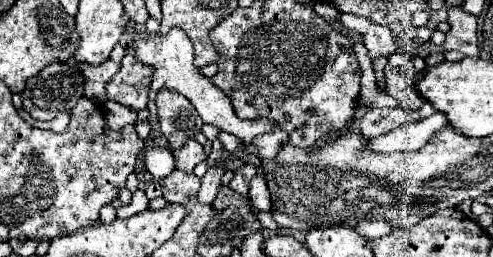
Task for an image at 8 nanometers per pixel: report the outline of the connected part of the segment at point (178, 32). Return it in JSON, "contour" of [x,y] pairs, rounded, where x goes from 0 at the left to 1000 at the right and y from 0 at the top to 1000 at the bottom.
{"contour":[[[361,105],[345,113],[341,128],[300,128],[300,121],[272,121],[272,160],[268,160],[268,198],[272,222],[280,222],[280,237],[308,253],[312,300],[308,300],[308,339],[304,339],[302,393],[298,420],[302,424],[302,455],[296,463],[300,486],[312,486],[320,471],[318,416],[314,405],[316,362],[325,346],[349,346],[369,362],[377,385],[389,393],[389,409],[398,416],[398,432],[406,440],[414,479],[426,479],[450,510],[462,510],[471,525],[479,525],[487,549],[507,556],[519,525],[548,510],[560,479],[544,471],[544,463],[515,463],[515,471],[491,471],[479,455],[467,385],[422,307],[406,284],[406,268],[394,253],[394,183],[385,167],[385,152],[377,144],[377,128]]]}

